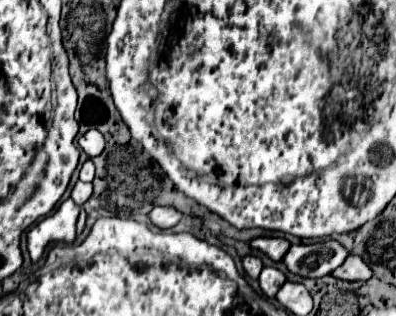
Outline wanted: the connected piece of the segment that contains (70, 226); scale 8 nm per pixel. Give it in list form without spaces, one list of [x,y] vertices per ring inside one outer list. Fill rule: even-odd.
[[[68,198],[60,204],[56,212],[42,218],[28,232],[28,252],[30,252],[32,262],[38,262],[42,258],[44,248],[50,242],[74,242],[78,212],[80,208],[74,204],[72,198]]]

